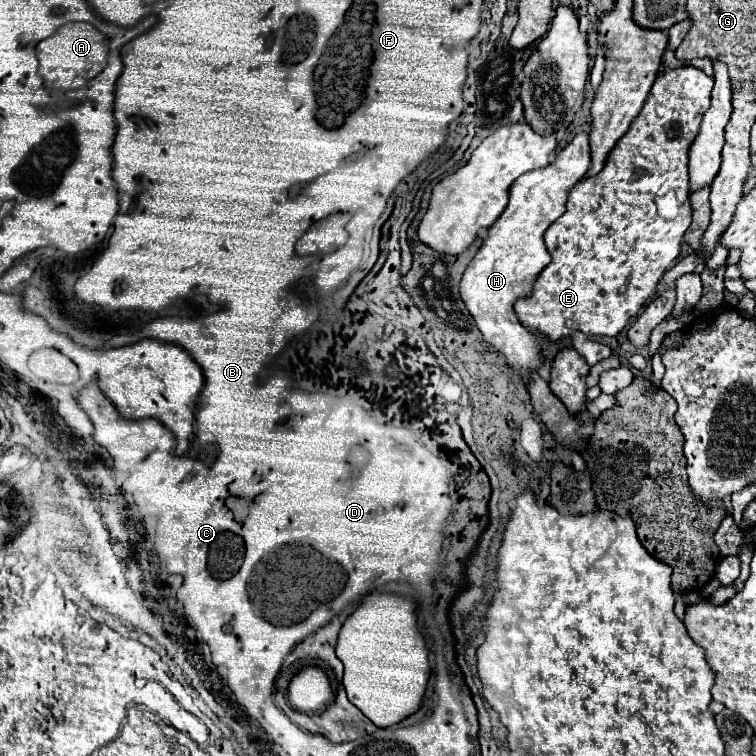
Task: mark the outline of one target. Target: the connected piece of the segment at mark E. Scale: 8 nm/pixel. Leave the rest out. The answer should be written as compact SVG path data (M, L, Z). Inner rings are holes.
M691 65L663 71L655 79L639 117L607 155L603 169L595 177L583 177L571 187L567 211L545 233L545 245L551 253L551 263L535 279L531 295L515 303L519 321L523 321L531 331L545 333L553 341L573 335L573 331L583 331L589 337L613 337L657 293L657 283L679 257L683 235L691 225L693 209L689 205L687 151L699 131L703 113L709 109L711 85L713 77ZM671 189L677 193L681 209L679 215L669 221L657 215L655 197ZM643 249L655 249L655 265L645 265L641 261Z

